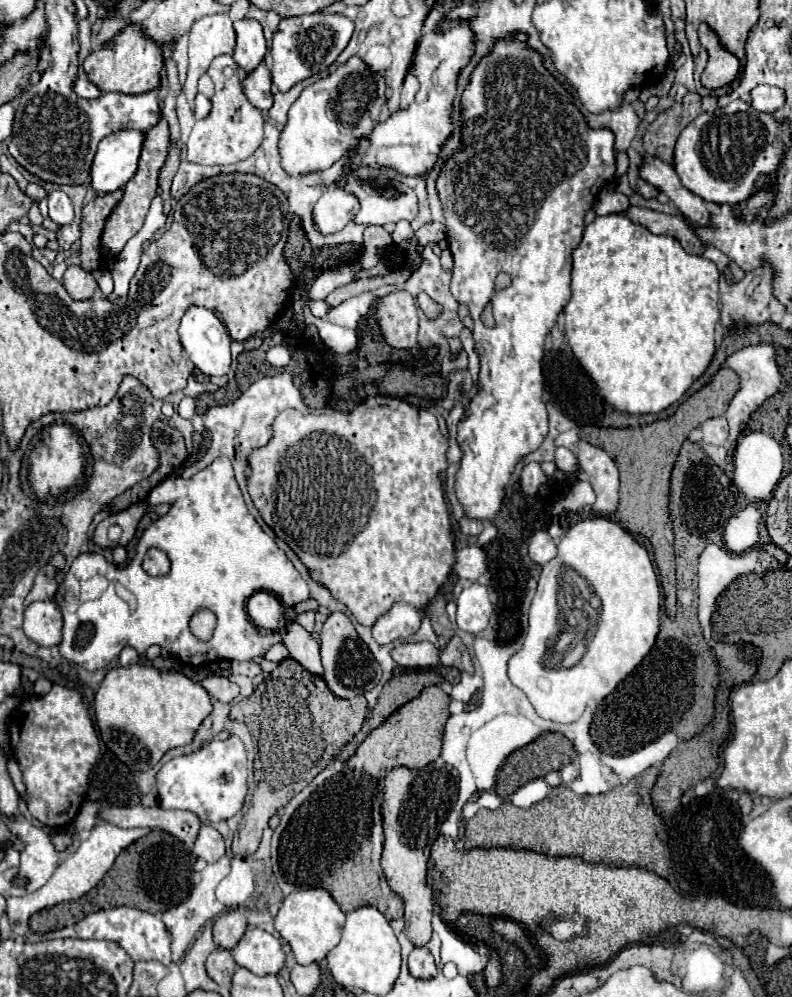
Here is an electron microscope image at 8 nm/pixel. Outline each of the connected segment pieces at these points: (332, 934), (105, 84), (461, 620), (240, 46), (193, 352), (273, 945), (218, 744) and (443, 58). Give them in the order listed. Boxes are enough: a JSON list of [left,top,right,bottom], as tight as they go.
[[274,887,344,965],[82,25,162,95],[456,583,492,633],[234,19,266,73],[180,307,230,375],[232,929,286,977],[158,737,248,825],[354,21,476,177]]

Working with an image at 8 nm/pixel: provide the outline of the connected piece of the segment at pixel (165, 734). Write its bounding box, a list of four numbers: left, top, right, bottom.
[94,663,212,773]

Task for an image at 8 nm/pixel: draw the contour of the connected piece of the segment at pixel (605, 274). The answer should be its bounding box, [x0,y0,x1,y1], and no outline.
[564,213,718,415]

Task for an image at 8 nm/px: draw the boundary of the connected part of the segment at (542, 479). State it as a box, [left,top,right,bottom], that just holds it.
[520,463,546,495]

